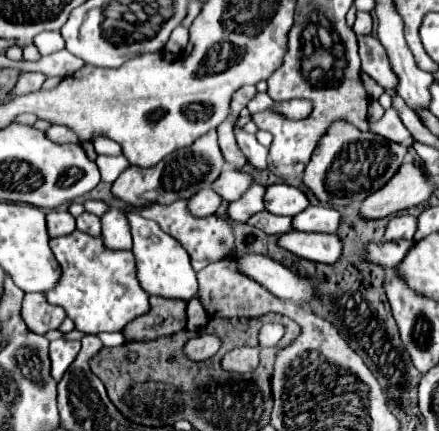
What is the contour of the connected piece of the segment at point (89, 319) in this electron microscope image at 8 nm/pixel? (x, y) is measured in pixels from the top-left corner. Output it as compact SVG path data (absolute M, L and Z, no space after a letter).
M80 229L72 235L50 239L54 257L62 267L62 277L54 289L46 293L48 303L64 307L78 331L100 333L100 331L122 331L124 325L138 315L144 315L148 307L148 295L138 285L136 263L132 251L114 251L104 247L102 237L92 237Z

